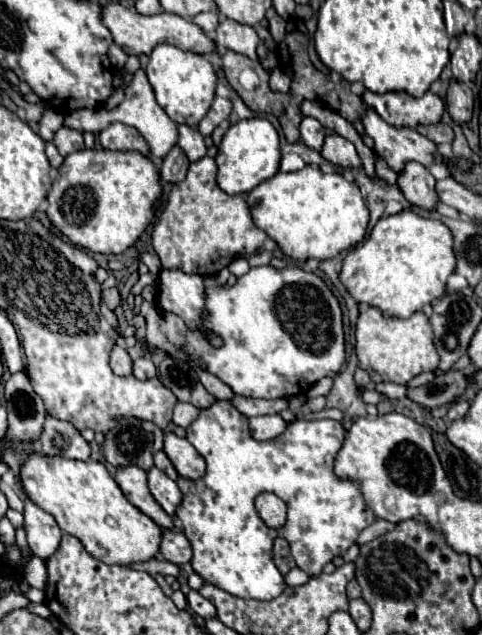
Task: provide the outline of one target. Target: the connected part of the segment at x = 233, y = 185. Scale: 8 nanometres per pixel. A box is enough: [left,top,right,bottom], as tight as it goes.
[215,117,281,195]

